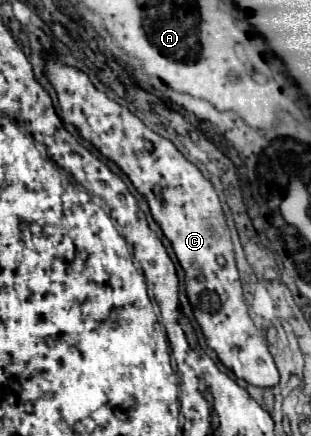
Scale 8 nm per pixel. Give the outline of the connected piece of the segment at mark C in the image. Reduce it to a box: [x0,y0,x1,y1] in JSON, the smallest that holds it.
[46,57,280,387]

